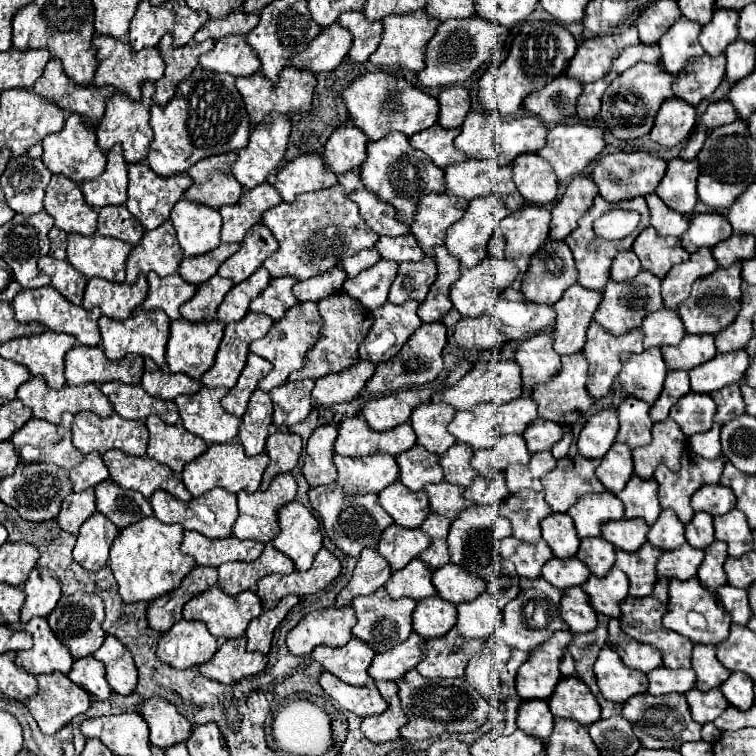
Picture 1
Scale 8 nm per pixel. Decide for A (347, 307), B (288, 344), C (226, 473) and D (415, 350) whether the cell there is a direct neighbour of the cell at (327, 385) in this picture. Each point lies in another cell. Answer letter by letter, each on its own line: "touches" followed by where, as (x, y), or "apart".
A: touches (338, 371)
B: apart
C: apart
D: touches (368, 379)

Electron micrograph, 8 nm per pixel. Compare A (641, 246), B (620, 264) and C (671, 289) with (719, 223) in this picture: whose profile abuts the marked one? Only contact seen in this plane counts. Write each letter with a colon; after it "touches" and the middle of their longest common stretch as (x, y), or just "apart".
A: touches (683, 246)
B: apart
C: touches (701, 247)

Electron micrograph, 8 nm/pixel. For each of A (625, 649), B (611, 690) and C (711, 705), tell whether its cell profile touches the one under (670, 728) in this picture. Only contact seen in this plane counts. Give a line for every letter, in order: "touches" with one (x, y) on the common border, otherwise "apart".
A: apart
B: touches (634, 695)
C: touches (690, 711)

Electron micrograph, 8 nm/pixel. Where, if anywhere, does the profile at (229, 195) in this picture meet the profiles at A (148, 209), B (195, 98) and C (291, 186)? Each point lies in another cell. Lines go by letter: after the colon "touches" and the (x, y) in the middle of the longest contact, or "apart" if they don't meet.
A: touches (190, 185)
B: touches (209, 156)
C: apart

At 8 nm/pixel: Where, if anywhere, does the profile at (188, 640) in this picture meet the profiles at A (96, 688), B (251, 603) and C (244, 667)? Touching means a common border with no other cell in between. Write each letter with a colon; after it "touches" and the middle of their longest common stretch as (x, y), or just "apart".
A: apart
B: touches (205, 627)
C: touches (213, 655)

